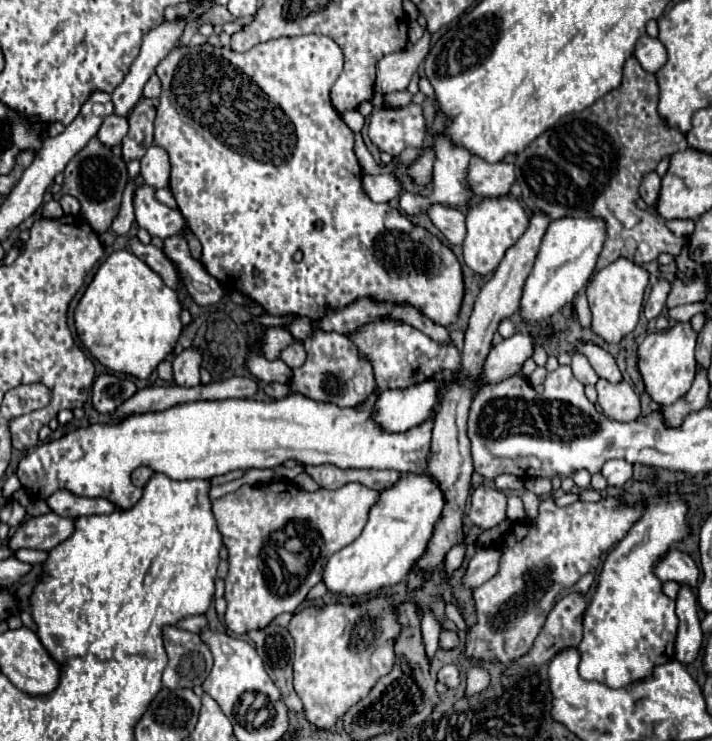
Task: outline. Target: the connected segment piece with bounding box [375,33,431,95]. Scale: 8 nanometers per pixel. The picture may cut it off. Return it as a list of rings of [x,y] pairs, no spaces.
[[[425,33],[413,49],[405,49],[399,53],[385,55],[377,63],[377,81],[375,91],[381,91],[383,95],[403,91],[407,89],[411,75],[417,71],[419,63],[427,57],[431,47],[431,33]]]

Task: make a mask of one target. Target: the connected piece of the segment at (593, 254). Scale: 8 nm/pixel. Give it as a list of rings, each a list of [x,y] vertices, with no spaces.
[[[573,217],[551,221],[541,241],[535,265],[523,287],[519,311],[521,321],[523,323],[547,321],[553,313],[561,311],[567,303],[571,303],[577,291],[581,291],[591,279],[603,241],[605,241],[605,225],[601,225],[601,221],[585,221]]]

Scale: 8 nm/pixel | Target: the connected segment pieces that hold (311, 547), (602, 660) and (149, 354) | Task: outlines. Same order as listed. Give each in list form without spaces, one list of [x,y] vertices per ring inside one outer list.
[[[271,481],[267,485],[243,485],[237,491],[213,501],[213,515],[217,519],[219,533],[223,535],[223,545],[229,551],[229,573],[225,579],[225,623],[235,635],[247,635],[247,631],[267,627],[281,613],[295,613],[303,603],[313,585],[323,579],[323,569],[333,553],[353,543],[365,521],[369,505],[377,501],[377,491],[361,485],[349,483],[341,489],[327,491],[319,489],[307,493],[293,483]]]
[[[683,493],[655,495],[645,503],[643,515],[635,521],[629,533],[607,555],[593,599],[583,617],[583,641],[579,643],[581,663],[579,675],[587,681],[599,681],[607,687],[627,687],[653,673],[657,665],[675,659],[675,637],[679,619],[675,615],[675,601],[663,593],[663,581],[655,575],[655,565],[669,553],[669,549],[691,535],[687,523],[689,503]]]
[[[123,249],[111,253],[97,269],[75,309],[75,327],[83,345],[101,365],[147,379],[179,341],[181,303],[145,261]]]

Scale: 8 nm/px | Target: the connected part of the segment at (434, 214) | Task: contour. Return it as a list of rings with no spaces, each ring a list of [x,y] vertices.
[[[431,205],[429,207],[429,219],[441,233],[449,239],[453,245],[461,245],[465,239],[465,215],[455,209],[455,207],[445,207],[445,205]]]

